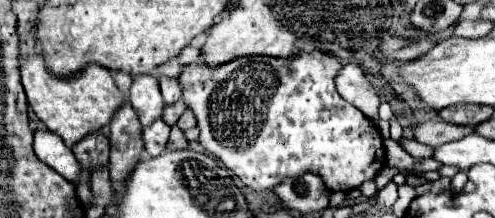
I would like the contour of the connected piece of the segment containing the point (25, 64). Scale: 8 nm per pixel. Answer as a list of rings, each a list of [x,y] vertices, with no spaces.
[[[33,53],[21,59],[19,73],[29,107],[49,127],[49,131],[57,133],[65,141],[67,147],[73,147],[81,137],[109,123],[113,113],[125,101],[125,95],[115,87],[109,71],[105,67],[99,67],[97,63],[91,63],[69,77],[57,77],[47,71],[43,55]]]

